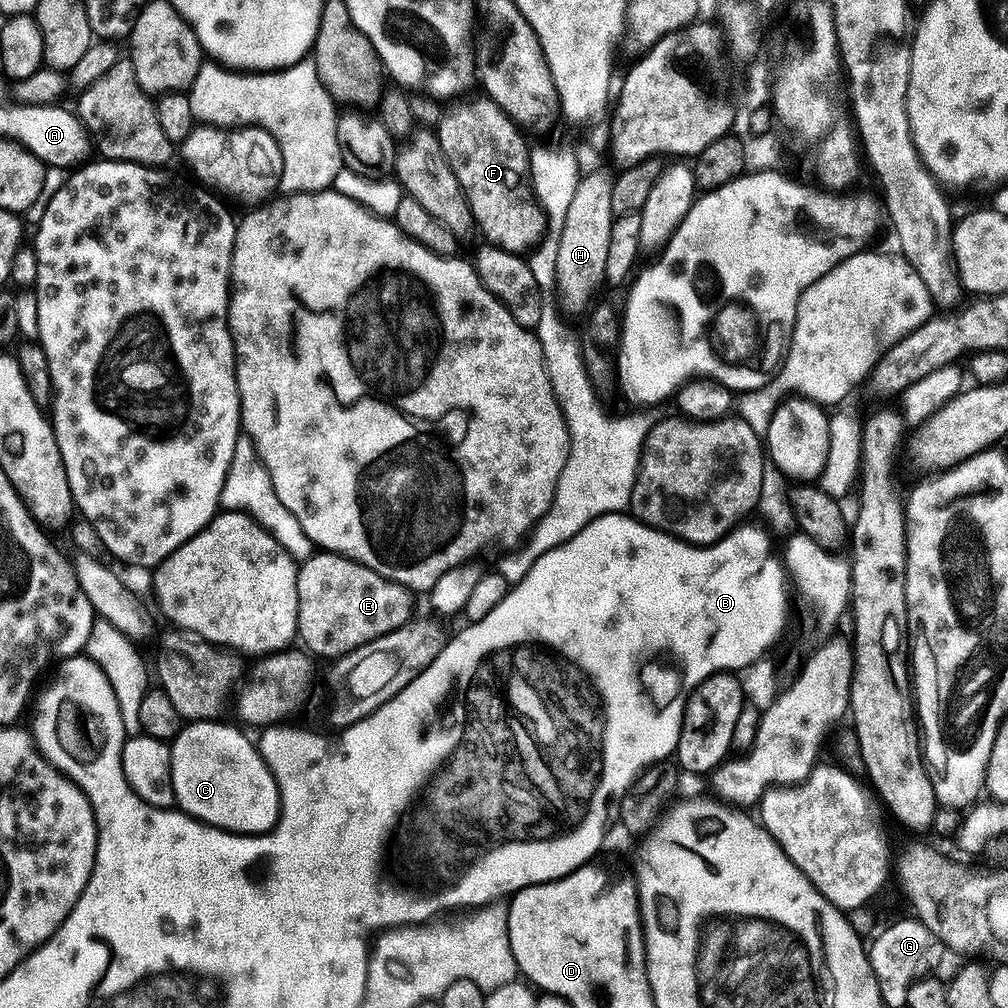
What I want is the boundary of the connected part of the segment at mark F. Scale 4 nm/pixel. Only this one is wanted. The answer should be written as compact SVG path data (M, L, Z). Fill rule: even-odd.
M479 99L469 104L453 103L453 108L441 115L434 131L440 140L442 154L446 154L446 162L450 162L450 170L454 170L454 178L458 178L458 186L462 186L466 194L466 202L476 219L476 228L485 236L483 239L495 248L524 254L535 249L546 236L544 209L530 183L530 144L524 141L525 133L493 100Z

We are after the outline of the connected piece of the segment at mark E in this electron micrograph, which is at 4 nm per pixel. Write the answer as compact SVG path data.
M320 550L303 561L296 573L296 585L298 640L316 658L348 656L354 650L398 630L414 616L412 589L382 578L382 574L339 556L337 552Z

